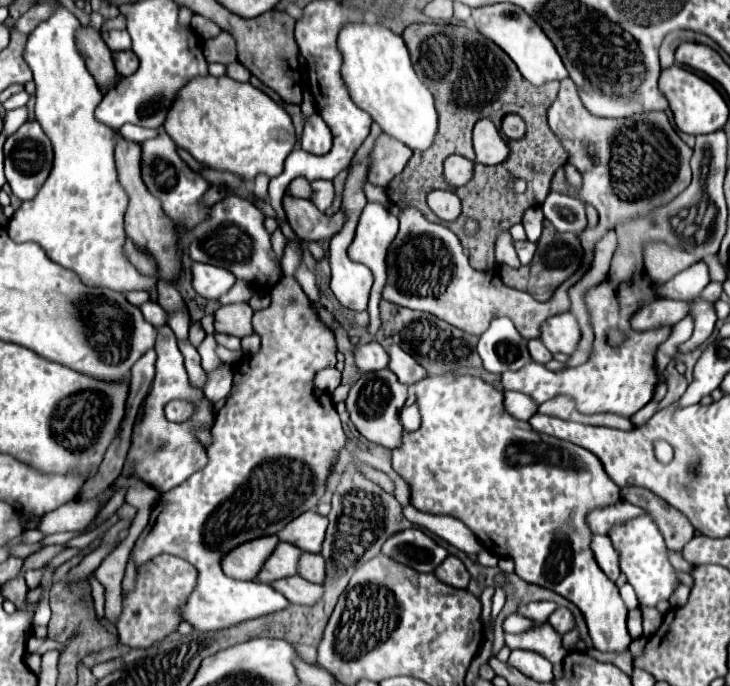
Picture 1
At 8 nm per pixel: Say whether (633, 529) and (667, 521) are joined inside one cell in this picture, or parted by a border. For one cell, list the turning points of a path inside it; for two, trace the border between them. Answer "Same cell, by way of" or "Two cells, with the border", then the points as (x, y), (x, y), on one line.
Two cells, with the border (645, 511), (652, 515), (653, 521), (658, 525), (658, 530), (662, 533), (665, 545), (669, 551)

